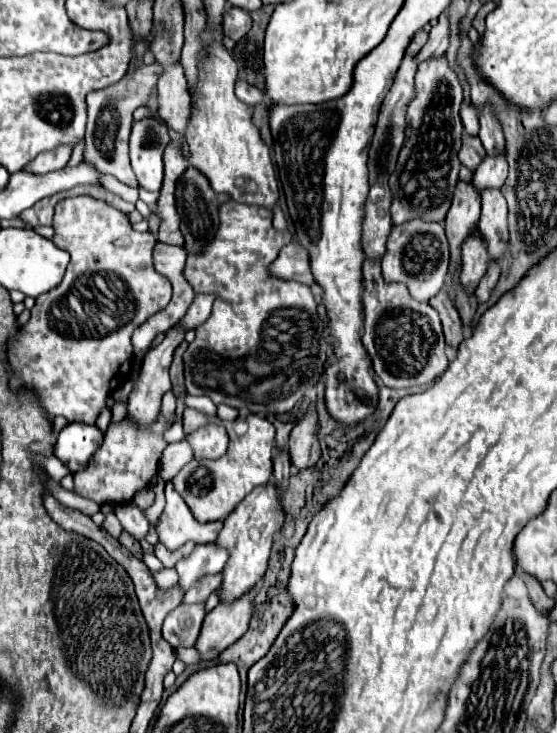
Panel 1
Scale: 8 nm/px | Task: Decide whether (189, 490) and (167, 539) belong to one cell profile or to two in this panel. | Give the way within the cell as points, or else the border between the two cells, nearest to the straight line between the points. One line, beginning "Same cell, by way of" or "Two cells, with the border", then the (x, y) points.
Two cells, with the border (172, 482), (174, 488), (189, 506), (191, 513), (201, 523), (224, 521)

